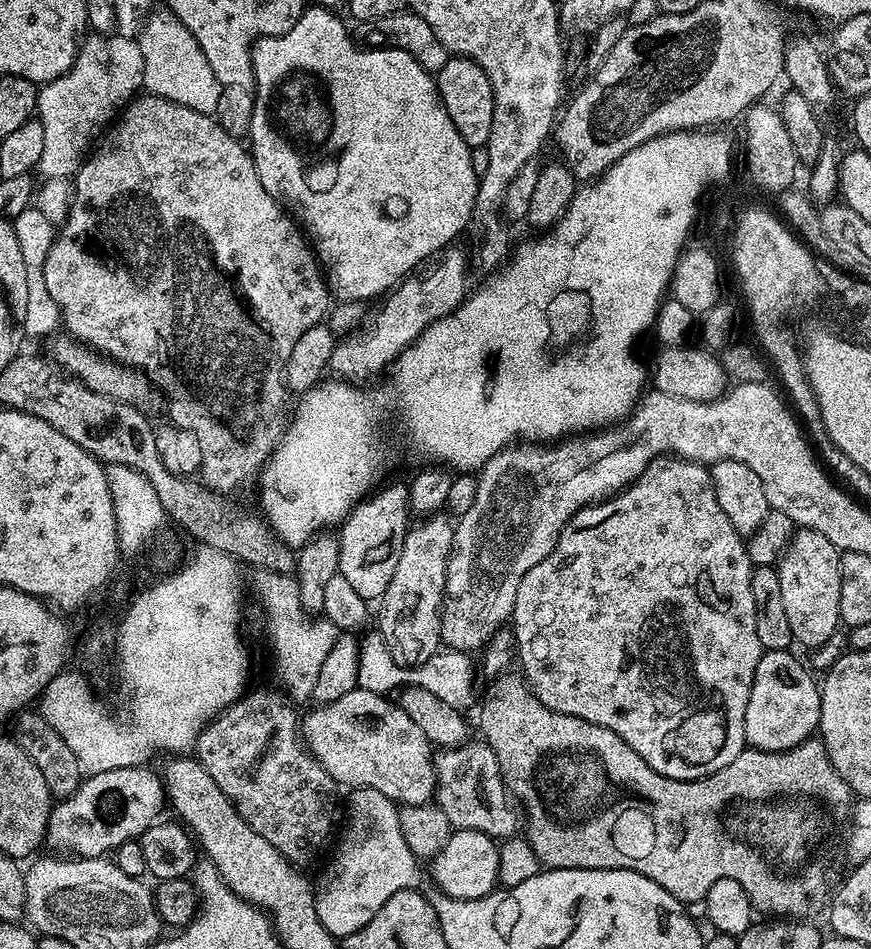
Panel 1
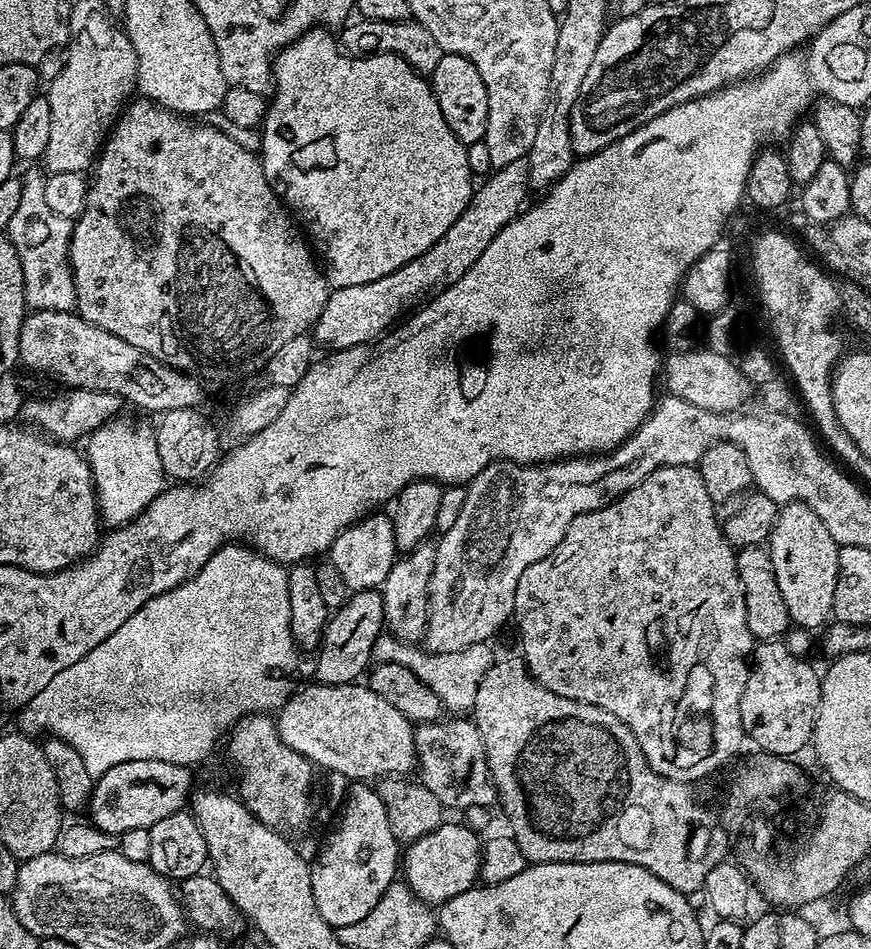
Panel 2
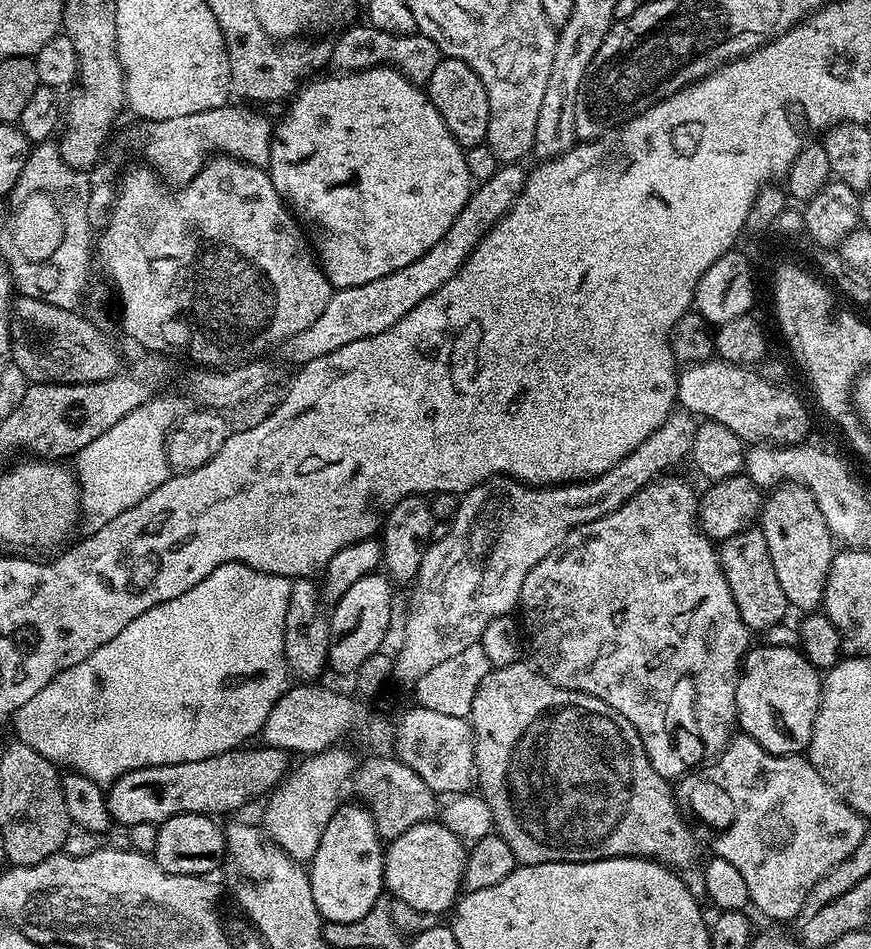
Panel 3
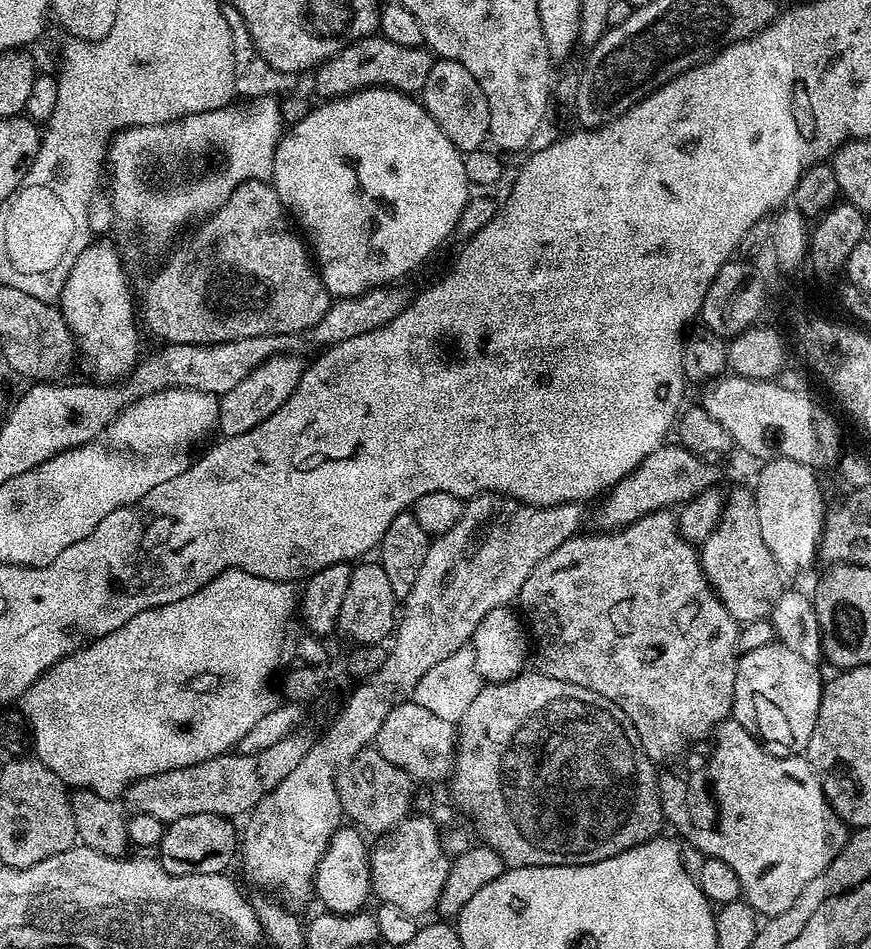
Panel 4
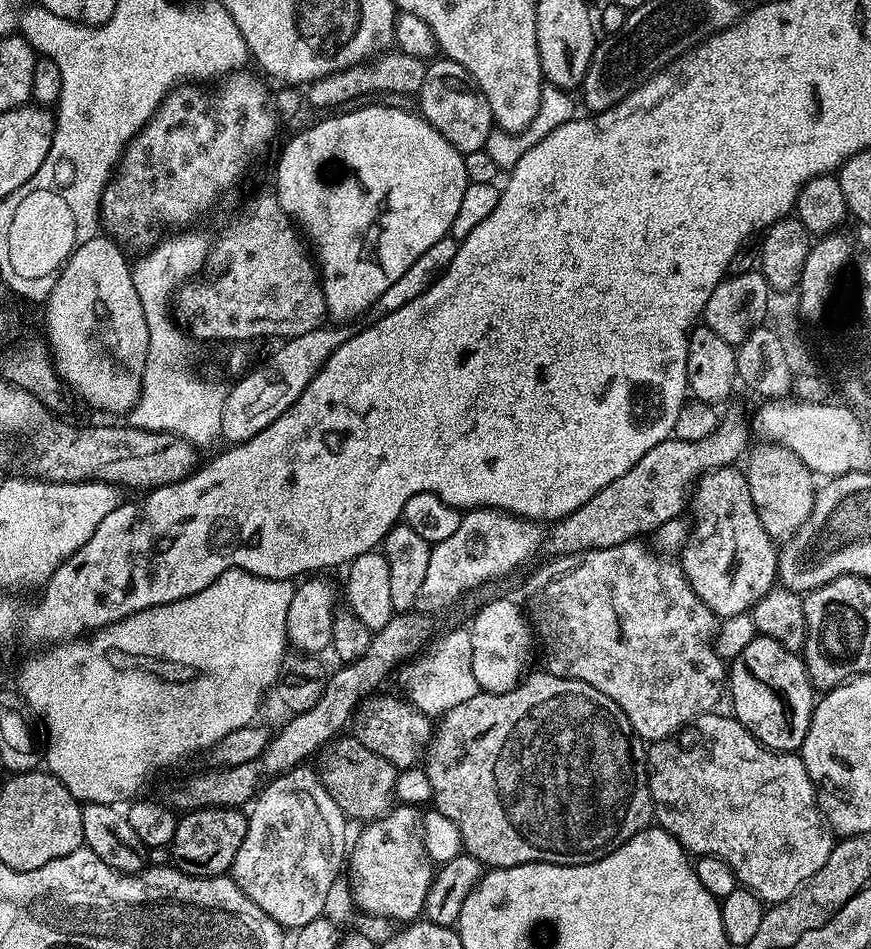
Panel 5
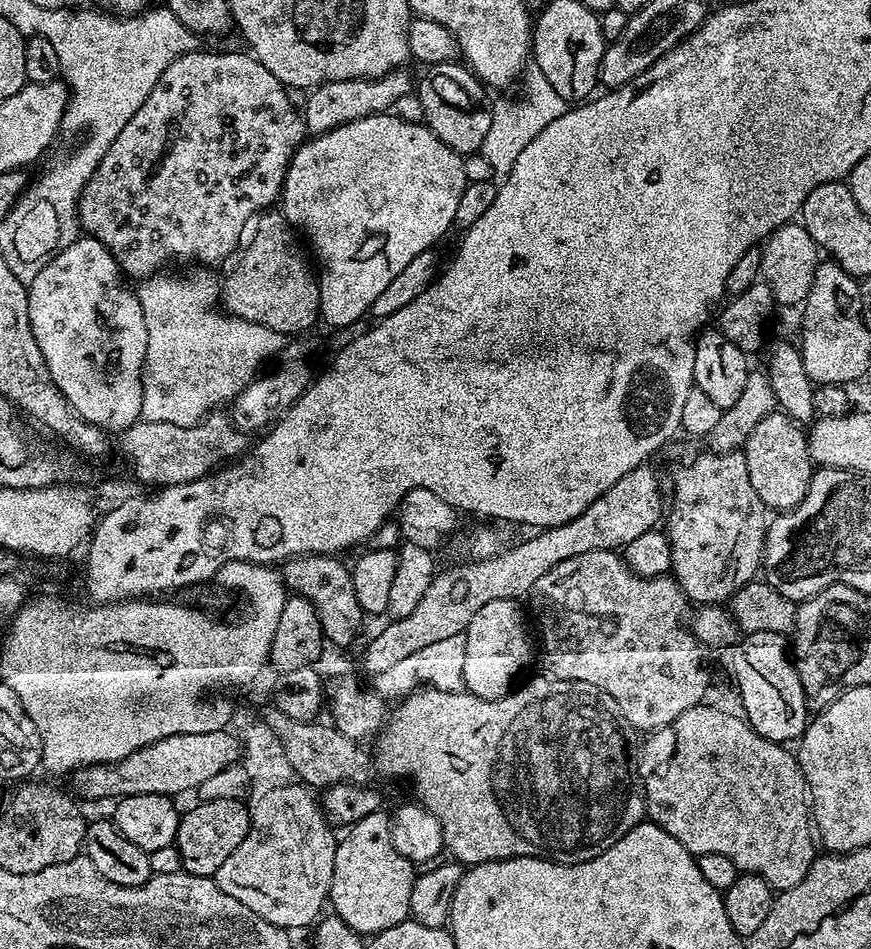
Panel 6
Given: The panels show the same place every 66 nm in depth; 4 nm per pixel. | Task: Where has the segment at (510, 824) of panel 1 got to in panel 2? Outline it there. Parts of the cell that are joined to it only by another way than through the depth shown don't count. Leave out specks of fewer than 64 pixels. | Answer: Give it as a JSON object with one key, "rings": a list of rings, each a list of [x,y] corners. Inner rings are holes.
{"rings":[[[444,718],[435,724],[421,724],[415,729],[419,783],[448,810],[488,808],[498,800],[492,775],[488,773],[486,750],[480,732],[471,719],[464,719],[468,718]]]}

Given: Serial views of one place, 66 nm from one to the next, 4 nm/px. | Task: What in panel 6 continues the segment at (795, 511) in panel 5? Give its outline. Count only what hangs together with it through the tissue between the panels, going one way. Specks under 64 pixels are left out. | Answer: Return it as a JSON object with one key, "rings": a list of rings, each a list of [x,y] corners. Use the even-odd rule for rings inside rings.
{"rings":[[[773,410],[756,425],[744,443],[743,454],[746,458],[746,470],[750,474],[750,486],[758,494],[765,509],[787,510],[793,508],[808,489],[808,483],[814,471],[814,461],[808,454],[808,438],[797,421],[791,420],[779,410]]]}

